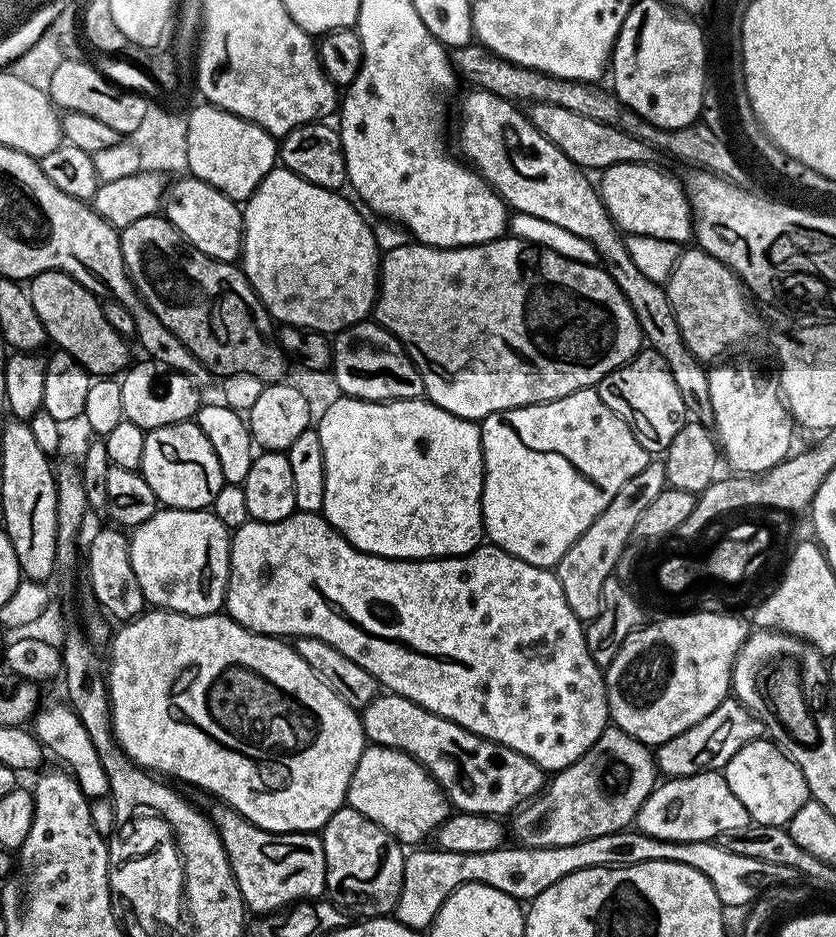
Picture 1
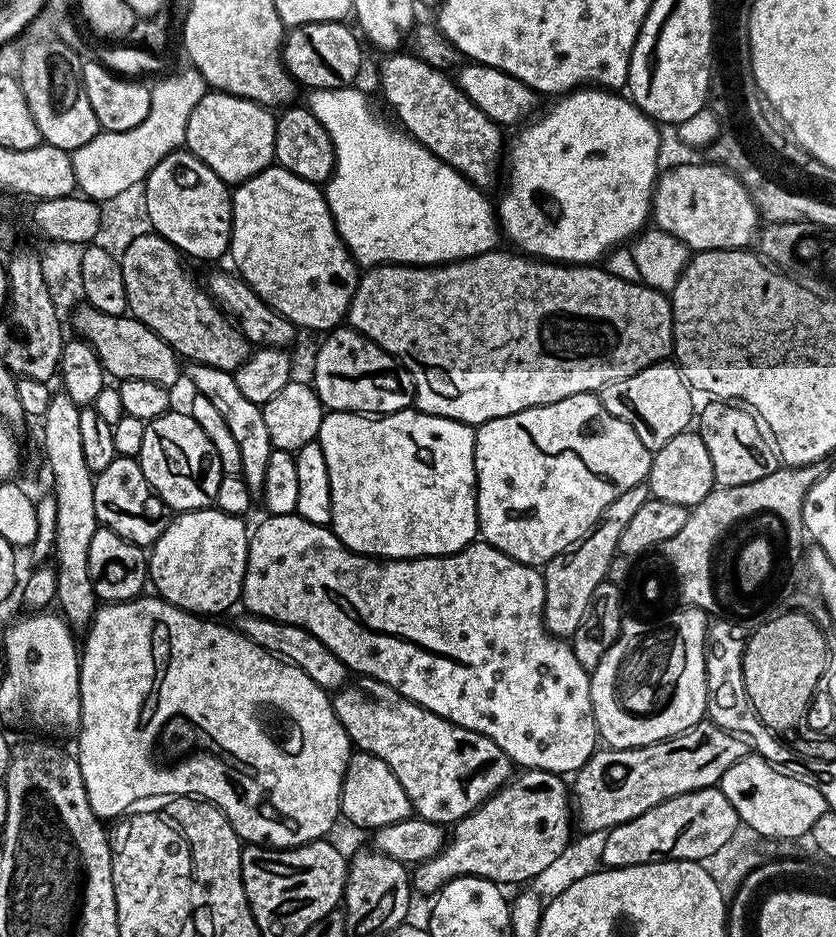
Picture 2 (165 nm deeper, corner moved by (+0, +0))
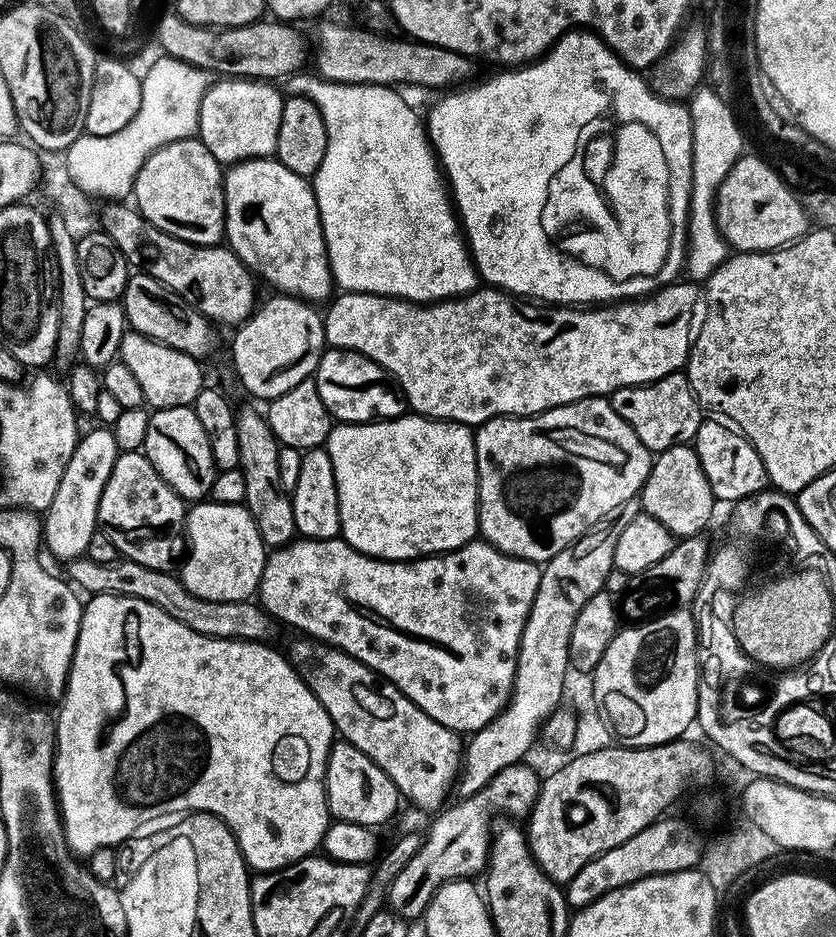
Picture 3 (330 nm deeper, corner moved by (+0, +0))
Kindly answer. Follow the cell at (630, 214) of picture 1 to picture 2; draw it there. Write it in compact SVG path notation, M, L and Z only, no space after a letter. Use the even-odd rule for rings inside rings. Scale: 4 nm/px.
M703 163L680 164L669 172L659 173L656 186L652 189L650 209L650 216L655 227L661 232L668 232L674 238L678 238L693 253L715 252L717 248L747 249L751 245L748 243L751 240L753 243L757 239L758 229L762 224L762 217L756 211L756 203L750 198L742 182L738 182L738 178L734 178L734 174L730 174L721 164Z

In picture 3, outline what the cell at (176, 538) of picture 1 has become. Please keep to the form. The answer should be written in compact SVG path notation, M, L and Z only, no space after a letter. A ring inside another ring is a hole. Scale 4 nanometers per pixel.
M196 502L187 509L186 555L178 575L190 594L222 602L255 597L265 559L260 531L243 504Z

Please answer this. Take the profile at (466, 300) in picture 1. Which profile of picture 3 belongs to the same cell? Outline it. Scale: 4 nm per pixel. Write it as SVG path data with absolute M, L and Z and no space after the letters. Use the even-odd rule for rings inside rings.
M692 282L683 283L665 283L655 292L643 298L612 302L607 306L541 306L539 303L517 298L510 292L502 292L491 286L480 286L475 292L470 292L466 296L456 296L452 300L437 300L435 304L412 304L409 300L399 300L393 296L341 291L340 297L337 295L327 305L327 307L329 306L328 312L326 308L323 313L324 343L328 348L354 350L358 354L378 362L378 366L382 366L398 381L401 390L404 391L407 407L413 413L431 416L433 420L453 420L459 424L479 426L488 420L493 420L496 416L536 416L540 412L569 404L575 400L584 400L588 396L607 397L618 391L619 388L635 384L649 384L681 371L688 363L688 353L694 339L692 315L696 312L696 300L698 304L697 285Z

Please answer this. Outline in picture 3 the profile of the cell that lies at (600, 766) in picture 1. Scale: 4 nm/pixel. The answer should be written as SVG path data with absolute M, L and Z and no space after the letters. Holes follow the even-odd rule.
M527 763L506 766L506 770L494 774L494 778L481 792L465 800L457 799L453 808L445 807L426 831L424 844L418 854L414 854L414 858L406 862L402 874L390 882L387 907L403 920L415 921L415 916L416 919L423 917L432 895L442 885L449 884L451 880L475 877L475 872L483 873L488 863L490 833L494 823L492 812L500 812L496 814L504 818L527 817L540 793L540 781L535 767Z

